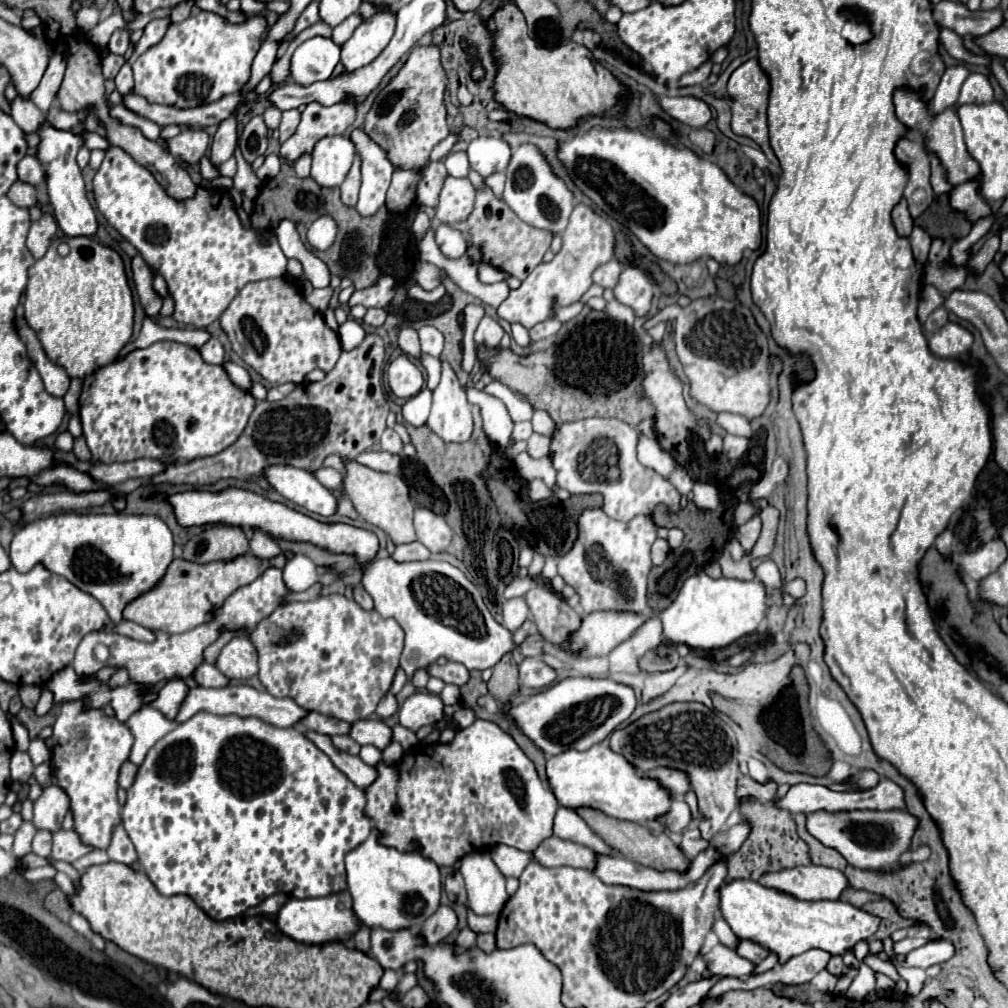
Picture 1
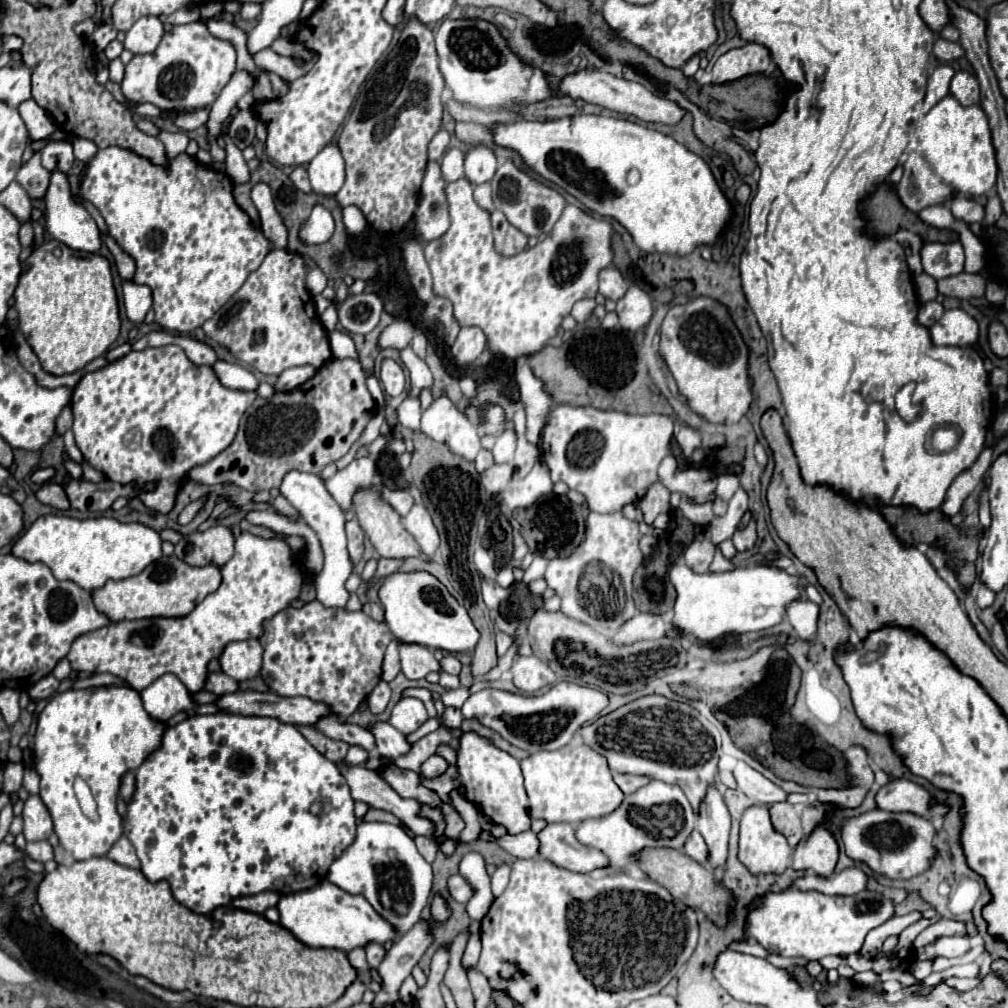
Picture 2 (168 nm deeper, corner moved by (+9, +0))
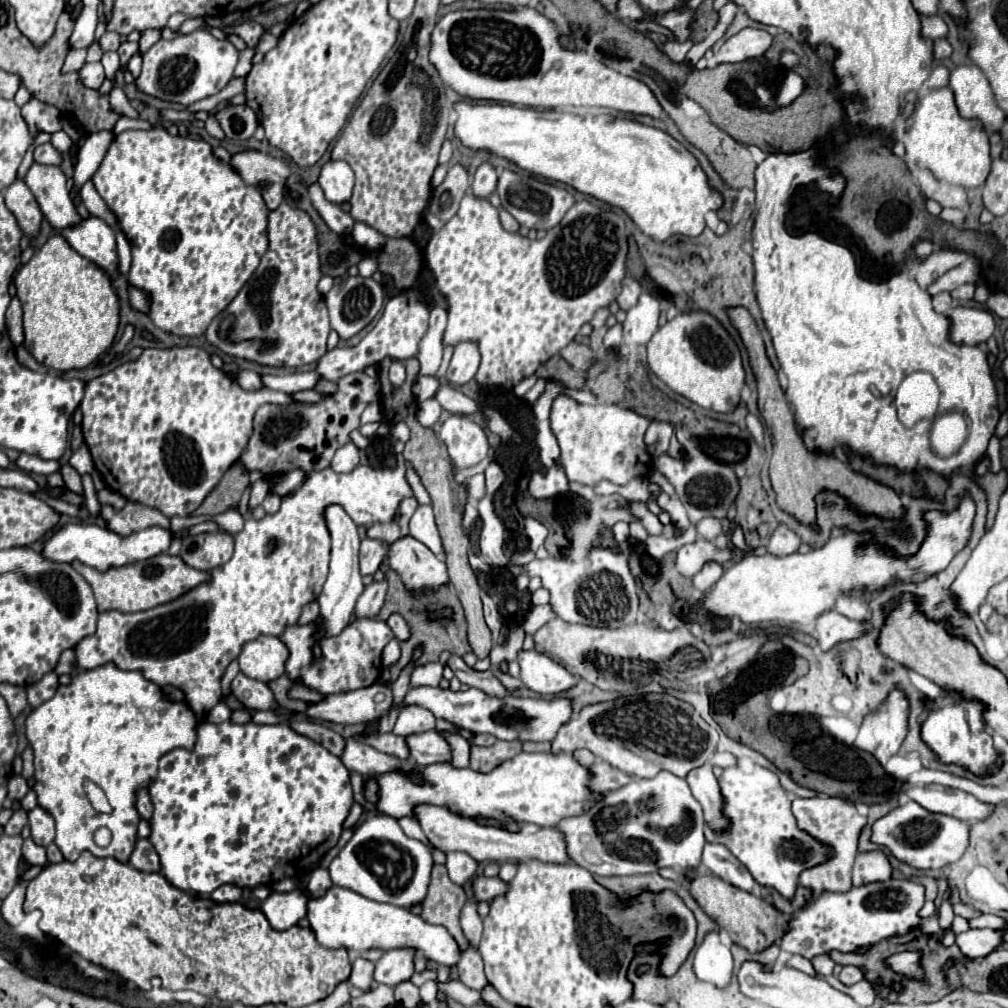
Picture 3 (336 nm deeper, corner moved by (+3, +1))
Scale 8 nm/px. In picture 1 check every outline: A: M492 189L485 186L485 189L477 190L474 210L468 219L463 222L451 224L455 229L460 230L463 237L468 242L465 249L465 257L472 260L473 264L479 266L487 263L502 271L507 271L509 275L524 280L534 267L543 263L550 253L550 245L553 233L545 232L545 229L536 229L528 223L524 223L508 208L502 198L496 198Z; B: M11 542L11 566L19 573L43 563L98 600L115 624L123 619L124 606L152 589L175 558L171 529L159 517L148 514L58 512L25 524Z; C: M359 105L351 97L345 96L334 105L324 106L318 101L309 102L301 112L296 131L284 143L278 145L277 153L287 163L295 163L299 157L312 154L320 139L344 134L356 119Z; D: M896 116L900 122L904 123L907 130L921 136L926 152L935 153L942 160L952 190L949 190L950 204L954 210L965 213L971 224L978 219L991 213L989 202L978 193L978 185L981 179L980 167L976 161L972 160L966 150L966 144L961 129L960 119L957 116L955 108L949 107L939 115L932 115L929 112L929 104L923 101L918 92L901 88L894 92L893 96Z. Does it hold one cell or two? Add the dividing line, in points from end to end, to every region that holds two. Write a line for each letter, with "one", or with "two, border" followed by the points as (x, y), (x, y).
A: two, border (468, 243), (476, 243), (480, 247), (482, 250), (482, 262)
B: one
C: one
D: one

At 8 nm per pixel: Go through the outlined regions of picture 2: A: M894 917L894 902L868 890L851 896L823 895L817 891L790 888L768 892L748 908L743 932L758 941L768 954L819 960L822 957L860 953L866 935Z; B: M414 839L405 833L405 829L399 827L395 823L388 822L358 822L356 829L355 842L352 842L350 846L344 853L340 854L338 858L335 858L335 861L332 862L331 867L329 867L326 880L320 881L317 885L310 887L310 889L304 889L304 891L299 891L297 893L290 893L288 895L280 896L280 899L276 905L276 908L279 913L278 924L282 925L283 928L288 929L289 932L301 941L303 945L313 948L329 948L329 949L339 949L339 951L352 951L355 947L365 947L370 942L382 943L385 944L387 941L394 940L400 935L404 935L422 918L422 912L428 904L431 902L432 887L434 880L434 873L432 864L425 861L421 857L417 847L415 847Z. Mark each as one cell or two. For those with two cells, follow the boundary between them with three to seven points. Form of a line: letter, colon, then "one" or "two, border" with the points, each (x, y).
A: one
B: two, border (326, 880), (336, 884), (346, 892), (361, 895), (392, 926), (397, 936)

